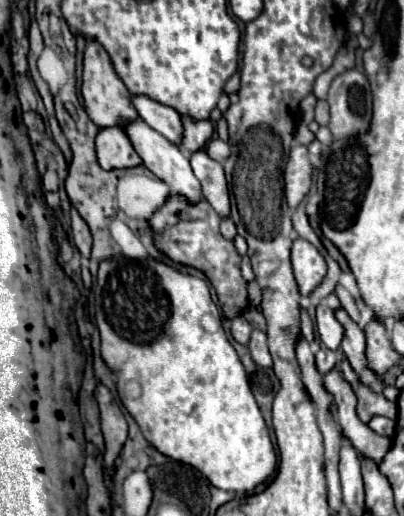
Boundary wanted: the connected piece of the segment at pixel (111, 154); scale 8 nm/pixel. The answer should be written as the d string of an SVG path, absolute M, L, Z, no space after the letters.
M102 128L96 136L96 158L104 170L114 168L134 168L140 166L142 160L132 148L124 128Z

